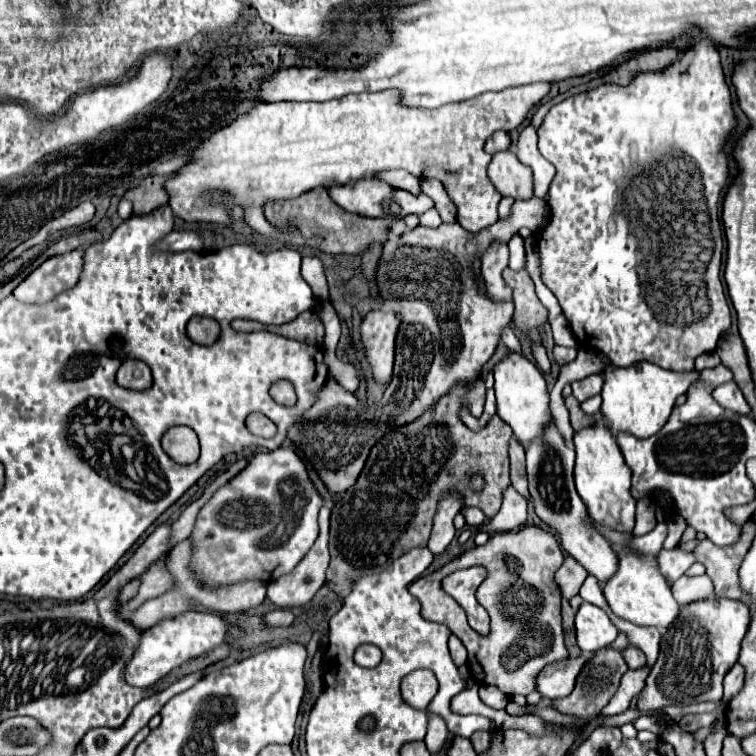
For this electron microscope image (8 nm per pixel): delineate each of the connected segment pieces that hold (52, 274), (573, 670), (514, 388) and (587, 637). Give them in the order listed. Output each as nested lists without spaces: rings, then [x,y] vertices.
[[[73,250],[61,256],[45,260],[37,270],[33,270],[17,288],[15,298],[27,304],[43,304],[55,298],[63,290],[77,284],[83,268],[83,250]]]
[[[579,656],[579,658],[567,658],[563,662],[547,664],[537,676],[537,692],[543,698],[551,698],[551,700],[569,696],[575,686],[575,678],[585,662],[587,658]]]
[[[509,352],[493,366],[495,376],[495,396],[497,396],[497,414],[511,426],[515,438],[525,446],[529,444],[539,432],[543,432],[547,420],[551,418],[549,410],[549,392],[543,378],[543,372],[529,362],[523,354]]]
[[[589,602],[581,604],[575,616],[575,630],[577,630],[577,644],[583,652],[597,652],[609,646],[619,634],[609,616]]]

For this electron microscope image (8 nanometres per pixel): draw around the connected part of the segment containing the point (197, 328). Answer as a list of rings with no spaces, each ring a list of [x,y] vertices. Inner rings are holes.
[[[195,316],[189,320],[187,324],[189,328],[189,338],[195,342],[195,344],[213,344],[217,338],[219,338],[219,324],[213,320],[213,318],[201,318],[201,316]]]

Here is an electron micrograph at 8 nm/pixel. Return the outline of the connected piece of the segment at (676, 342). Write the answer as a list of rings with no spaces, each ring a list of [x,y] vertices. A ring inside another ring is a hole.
[[[695,40],[687,50],[679,52],[675,64],[669,64],[663,70],[655,72],[637,72],[633,80],[627,86],[617,84],[601,84],[593,90],[579,92],[575,96],[569,96],[567,100],[555,104],[543,124],[541,124],[541,142],[539,150],[541,154],[555,166],[557,174],[553,182],[549,184],[547,192],[547,206],[549,206],[549,222],[539,232],[537,248],[539,248],[539,270],[543,284],[555,294],[559,300],[565,318],[569,320],[569,326],[575,334],[575,338],[585,348],[595,348],[599,352],[605,352],[605,356],[615,366],[629,366],[631,362],[653,362],[661,368],[669,370],[693,370],[693,362],[699,354],[713,352],[717,348],[717,342],[721,334],[731,326],[731,310],[727,306],[723,283],[721,280],[722,256],[725,245],[722,223],[719,215],[719,200],[721,192],[727,188],[729,180],[729,168],[727,168],[727,148],[731,144],[731,134],[735,128],[735,114],[731,108],[731,92],[725,82],[725,74],[719,62],[719,50],[717,46],[707,40]],[[601,170],[621,170],[621,178],[617,178],[615,186],[617,190],[611,192],[613,204],[609,210],[601,210]]]

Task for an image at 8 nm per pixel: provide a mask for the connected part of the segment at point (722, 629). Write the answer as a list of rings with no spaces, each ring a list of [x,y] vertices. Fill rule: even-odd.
[[[713,596],[683,606],[671,628],[661,636],[659,658],[639,694],[637,708],[649,712],[671,704],[685,706],[705,700],[719,702],[723,698],[723,678],[739,658],[741,640],[749,622],[749,606],[741,600]]]

